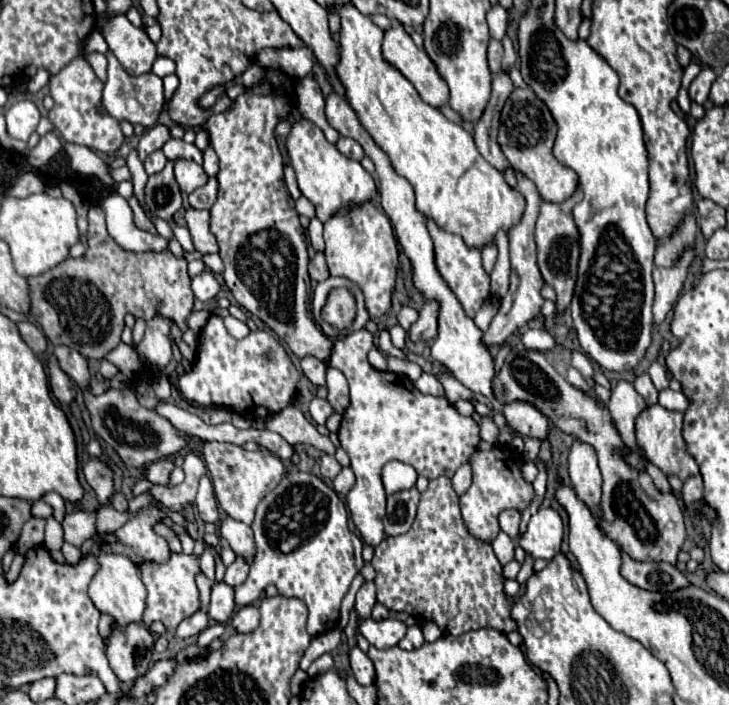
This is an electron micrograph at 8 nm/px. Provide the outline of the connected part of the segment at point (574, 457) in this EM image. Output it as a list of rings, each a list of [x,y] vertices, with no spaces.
[[[574,441],[568,453],[568,475],[576,495],[600,517],[602,475],[596,461],[596,451],[584,441]]]

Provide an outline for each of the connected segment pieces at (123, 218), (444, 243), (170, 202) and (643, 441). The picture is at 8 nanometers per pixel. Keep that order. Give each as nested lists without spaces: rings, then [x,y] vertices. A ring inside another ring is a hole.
[[[108,193],[102,197],[102,209],[106,215],[108,235],[124,249],[132,253],[146,251],[166,251],[168,241],[158,233],[142,231],[134,225],[134,213],[124,197],[118,193]]]
[[[432,219],[426,221],[428,233],[434,241],[434,251],[436,251],[436,267],[440,271],[440,275],[444,277],[444,281],[448,285],[454,285],[454,295],[460,299],[460,303],[464,305],[464,311],[468,317],[474,317],[478,313],[478,309],[482,307],[482,303],[490,297],[490,277],[482,267],[482,257],[480,257],[480,249],[472,249],[466,247],[460,235],[454,233],[446,233],[444,229],[440,229]]]
[[[168,161],[168,165],[160,173],[150,175],[144,199],[146,199],[146,205],[150,207],[150,211],[166,221],[182,207],[182,193],[174,179],[172,161]]]
[[[662,405],[646,407],[634,421],[634,433],[636,433],[636,443],[644,451],[646,459],[654,463],[664,475],[676,475],[682,481],[692,475],[698,475],[698,465],[686,453],[686,443],[682,439],[682,413],[680,411],[670,411]]]

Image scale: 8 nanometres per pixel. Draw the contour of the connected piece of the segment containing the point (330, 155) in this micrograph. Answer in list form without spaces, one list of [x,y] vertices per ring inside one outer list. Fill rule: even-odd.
[[[300,119],[300,121],[292,123],[290,133],[284,141],[284,147],[288,151],[292,167],[296,171],[298,187],[300,187],[302,195],[306,199],[310,199],[310,203],[316,207],[316,217],[322,223],[328,221],[338,211],[340,205],[370,201],[372,195],[376,193],[376,183],[374,183],[372,175],[366,173],[358,161],[348,159],[346,155],[342,155],[336,149],[336,145],[328,143],[322,129],[316,127],[312,121]]]

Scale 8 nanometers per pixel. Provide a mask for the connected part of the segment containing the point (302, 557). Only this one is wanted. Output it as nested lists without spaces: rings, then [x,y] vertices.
[[[286,473],[284,479],[268,497],[264,497],[256,509],[256,517],[252,521],[254,531],[254,543],[256,543],[256,557],[250,565],[248,579],[236,587],[236,605],[252,605],[258,601],[268,585],[276,585],[282,597],[296,597],[304,599],[308,605],[310,617],[308,617],[308,633],[320,635],[336,627],[340,603],[344,595],[348,593],[348,587],[356,573],[360,573],[364,561],[362,561],[362,541],[350,533],[348,529],[348,511],[340,497],[330,489],[322,479],[318,479],[312,473]]]

